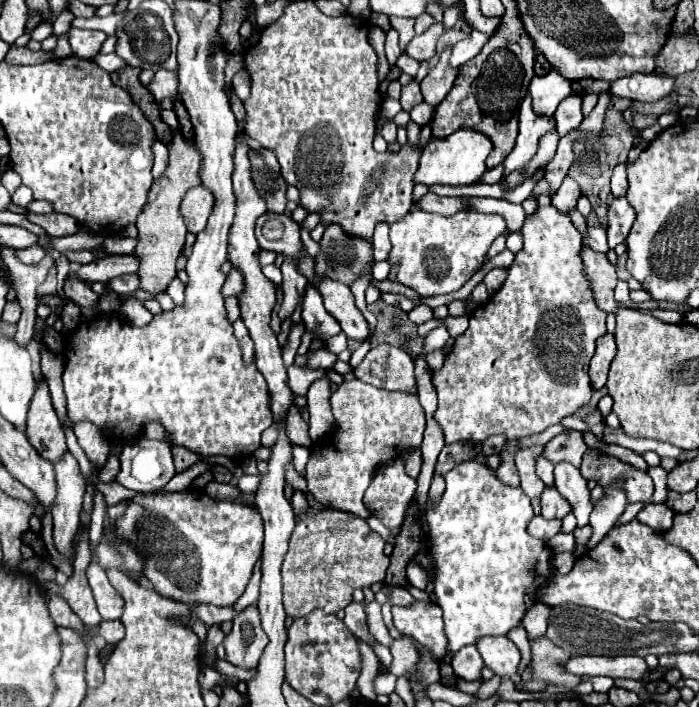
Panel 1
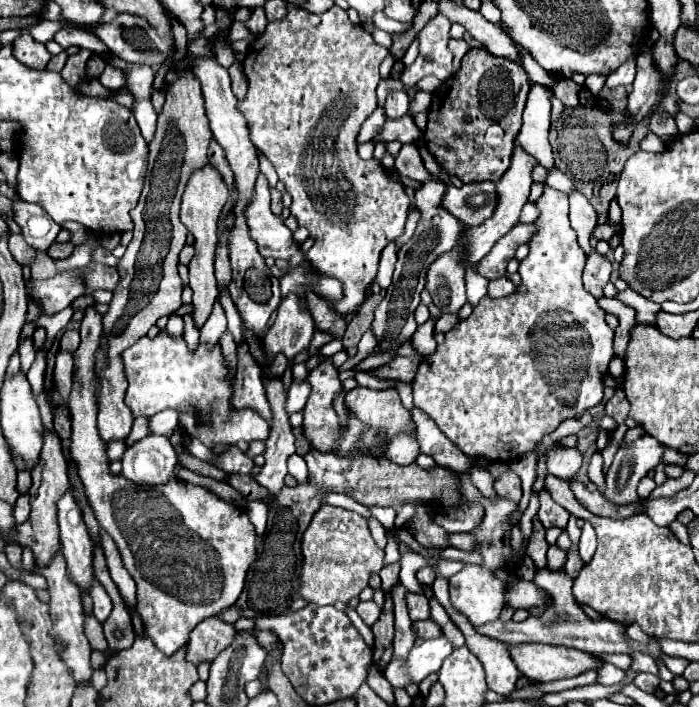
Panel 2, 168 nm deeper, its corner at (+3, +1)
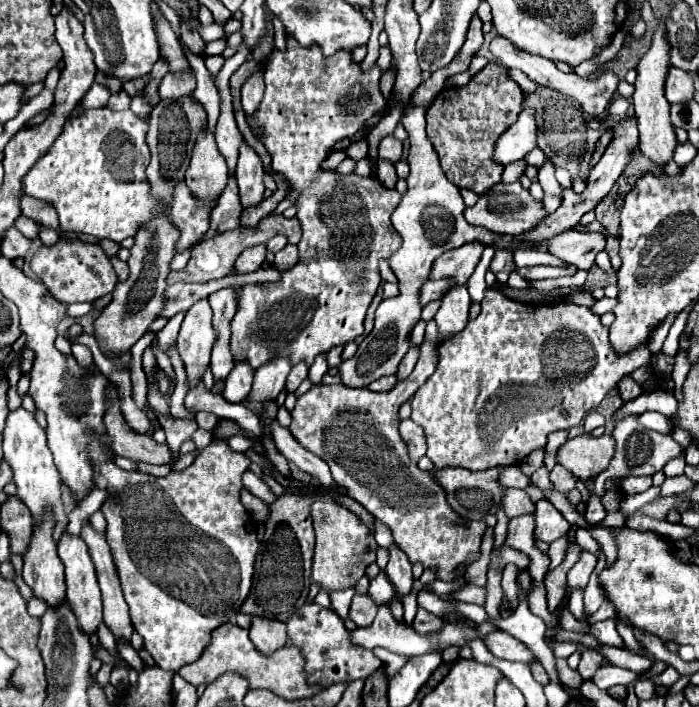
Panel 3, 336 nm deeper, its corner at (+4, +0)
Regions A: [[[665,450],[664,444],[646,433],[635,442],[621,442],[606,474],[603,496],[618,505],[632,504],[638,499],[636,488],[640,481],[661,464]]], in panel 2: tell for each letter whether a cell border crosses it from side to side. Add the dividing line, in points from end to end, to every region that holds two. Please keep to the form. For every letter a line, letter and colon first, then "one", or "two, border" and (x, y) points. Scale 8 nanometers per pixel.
A: one

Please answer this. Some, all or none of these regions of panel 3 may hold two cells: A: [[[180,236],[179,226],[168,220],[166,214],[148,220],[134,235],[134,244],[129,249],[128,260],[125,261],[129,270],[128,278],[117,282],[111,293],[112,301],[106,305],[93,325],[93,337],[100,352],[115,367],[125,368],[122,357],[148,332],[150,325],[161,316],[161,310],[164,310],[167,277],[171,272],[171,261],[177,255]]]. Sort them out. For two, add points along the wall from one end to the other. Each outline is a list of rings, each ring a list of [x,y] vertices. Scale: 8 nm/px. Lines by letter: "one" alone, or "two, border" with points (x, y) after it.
A: one

